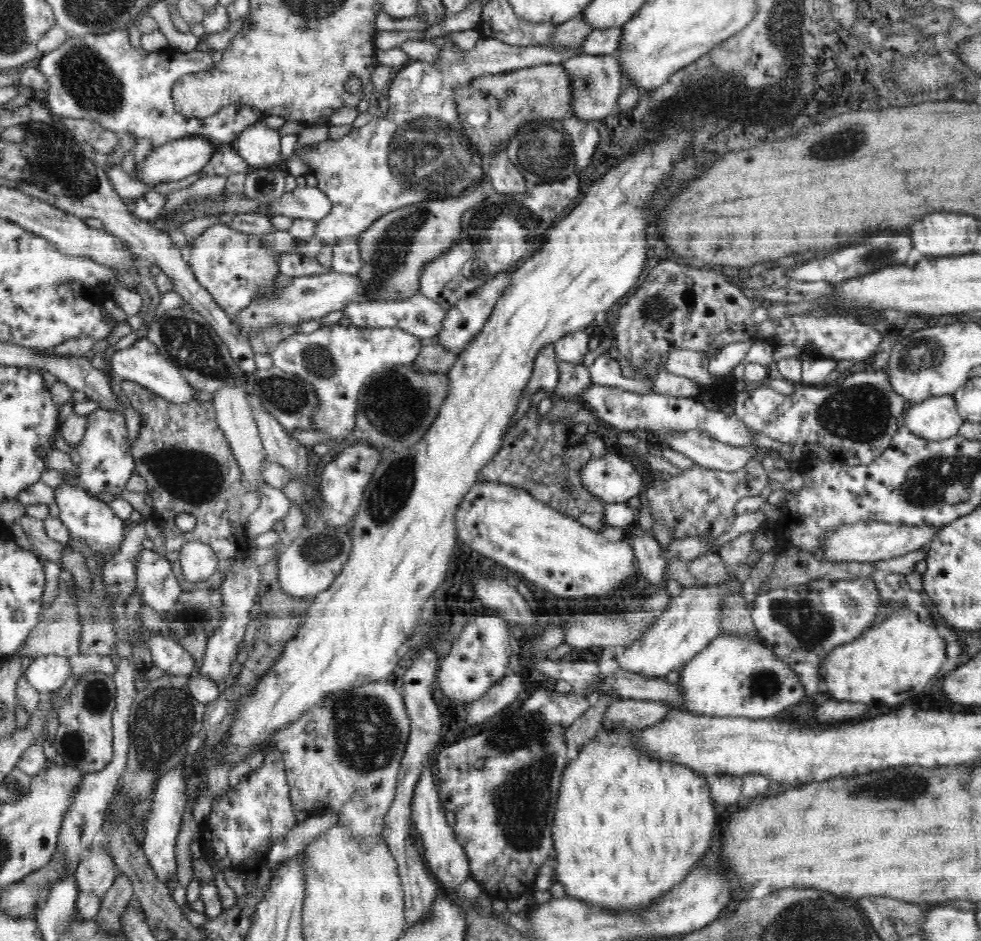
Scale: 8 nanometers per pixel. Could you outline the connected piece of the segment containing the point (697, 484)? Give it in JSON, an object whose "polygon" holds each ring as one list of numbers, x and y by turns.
{"polygon":[[754,457,744,469,735,472,693,466,683,474,662,474,648,490,651,516,659,516,672,529,674,539,706,537,716,539,732,528,736,520,736,504,744,497,760,495,769,484,770,474]]}

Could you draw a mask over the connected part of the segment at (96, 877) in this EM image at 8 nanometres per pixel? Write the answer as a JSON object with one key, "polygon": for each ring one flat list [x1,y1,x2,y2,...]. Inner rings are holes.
{"polygon":[[92,847,88,851,86,858,78,863,74,874,78,892,92,892,102,900,107,888,110,888,114,879,120,874,120,870,107,850,100,852]]}

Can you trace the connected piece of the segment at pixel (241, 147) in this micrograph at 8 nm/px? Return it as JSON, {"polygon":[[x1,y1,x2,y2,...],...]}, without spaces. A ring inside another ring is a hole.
{"polygon":[[263,120,256,121,248,126,233,143,236,145,236,151,252,168,268,168,274,162,280,160,281,136,278,129,268,128]]}

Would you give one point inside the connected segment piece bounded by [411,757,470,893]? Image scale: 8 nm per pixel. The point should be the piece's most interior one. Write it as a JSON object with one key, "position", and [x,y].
{"position":[446,859]}

